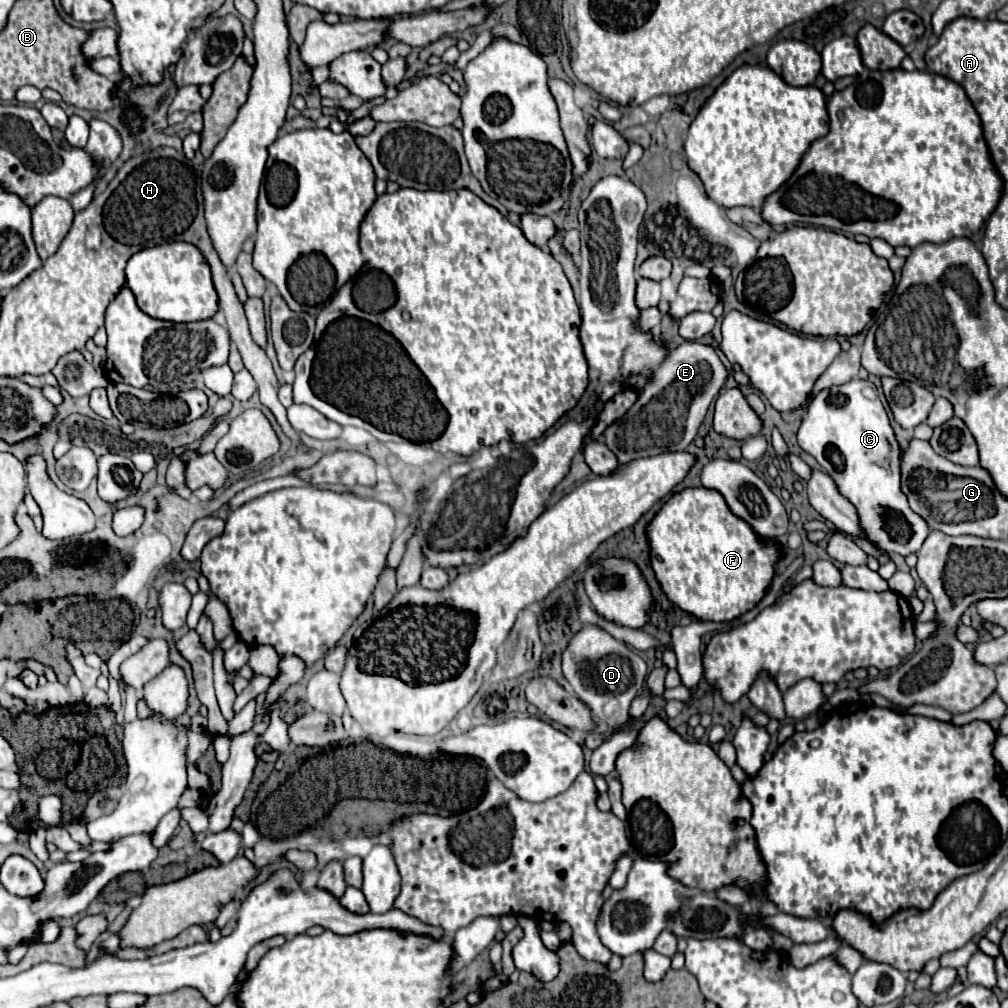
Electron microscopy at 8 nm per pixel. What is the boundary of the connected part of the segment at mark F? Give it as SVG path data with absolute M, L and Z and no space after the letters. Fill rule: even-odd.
M703 486L685 488L673 494L661 506L661 510L653 516L653 520L647 524L645 532L651 546L651 568L663 592L675 606L695 616L697 620L727 622L755 608L759 600L765 596L767 586L771 584L771 578L775 574L773 570L775 562L781 558L777 544L763 546L763 542L755 538L755 532L751 530L751 526L747 526L747 522L743 522L741 518L735 518L735 514L727 510L723 496Z

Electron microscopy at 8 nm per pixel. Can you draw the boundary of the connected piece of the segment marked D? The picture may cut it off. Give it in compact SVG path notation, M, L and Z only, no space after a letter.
M587 624L573 634L567 648L563 650L563 674L579 700L585 702L599 720L613 728L629 720L629 704L639 694L639 690L643 690L647 664L609 632L595 624Z

